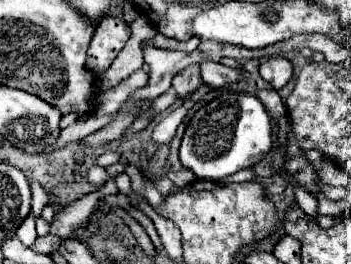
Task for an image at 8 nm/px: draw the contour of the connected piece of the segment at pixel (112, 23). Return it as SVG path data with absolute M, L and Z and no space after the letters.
M104 17L98 23L96 33L88 47L88 57L86 57L88 71L92 71L94 75L100 75L104 69L108 69L114 57L118 55L118 51L128 41L128 37L130 37L128 23L124 23L122 19Z

